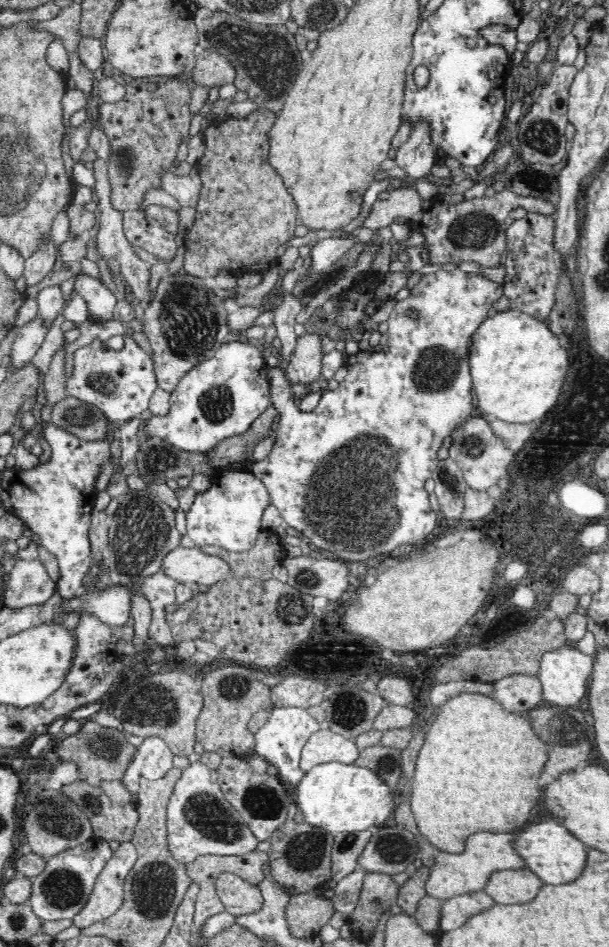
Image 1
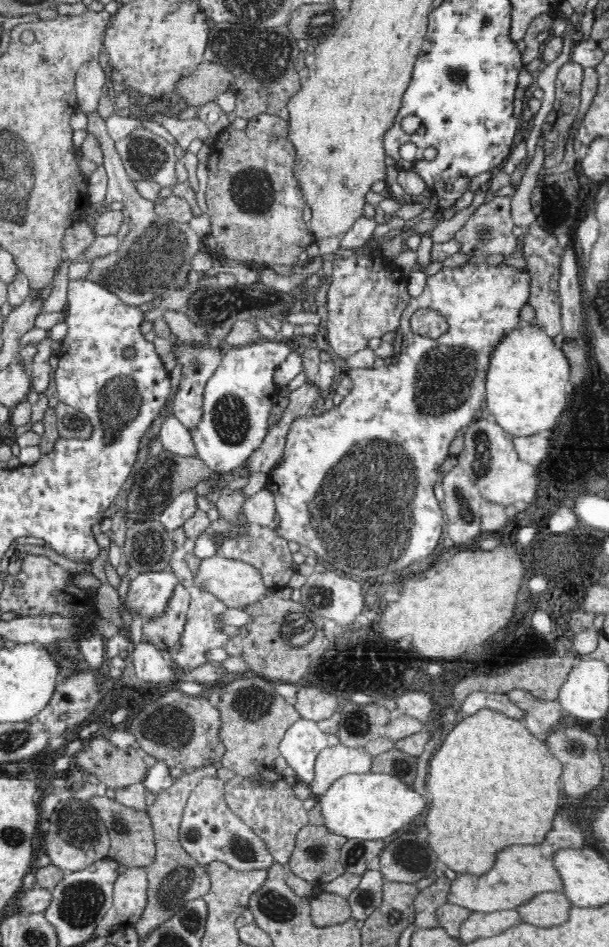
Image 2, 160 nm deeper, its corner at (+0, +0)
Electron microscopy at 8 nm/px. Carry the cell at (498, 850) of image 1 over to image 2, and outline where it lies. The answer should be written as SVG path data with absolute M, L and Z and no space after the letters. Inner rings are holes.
M562 808L552 822L552 830L540 844L510 844L506 849L495 854L495 862L488 872L474 876L470 872L460 872L456 882L452 882L450 892L446 894L448 902L478 912L496 912L499 909L515 910L528 897L536 892L562 892L562 880L558 880L558 872L554 872L554 864L550 864L550 852L558 848L558 844L566 844L566 849L582 847L593 848L588 836L578 823L574 823L574 813Z

